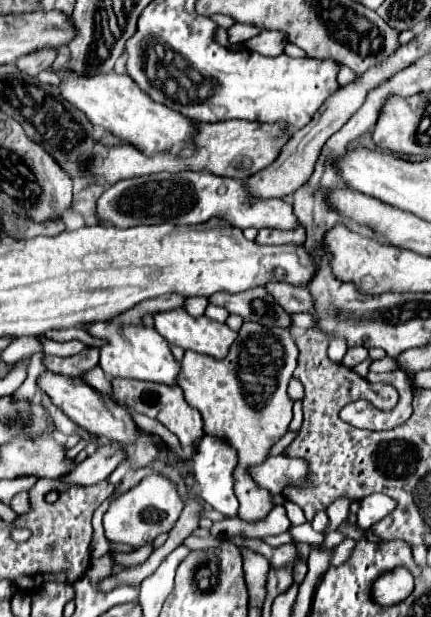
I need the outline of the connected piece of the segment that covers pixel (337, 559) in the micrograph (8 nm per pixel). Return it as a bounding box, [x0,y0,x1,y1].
[330,538,356,567]

